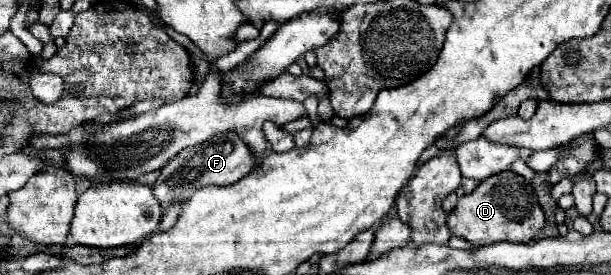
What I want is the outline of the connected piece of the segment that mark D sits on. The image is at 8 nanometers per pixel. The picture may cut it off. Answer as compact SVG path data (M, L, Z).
M503 171L483 179L473 193L459 199L457 207L447 217L451 235L469 241L473 247L485 247L501 241L529 243L537 237L543 225L543 209L539 207L533 187L521 175L515 175L511 171Z

